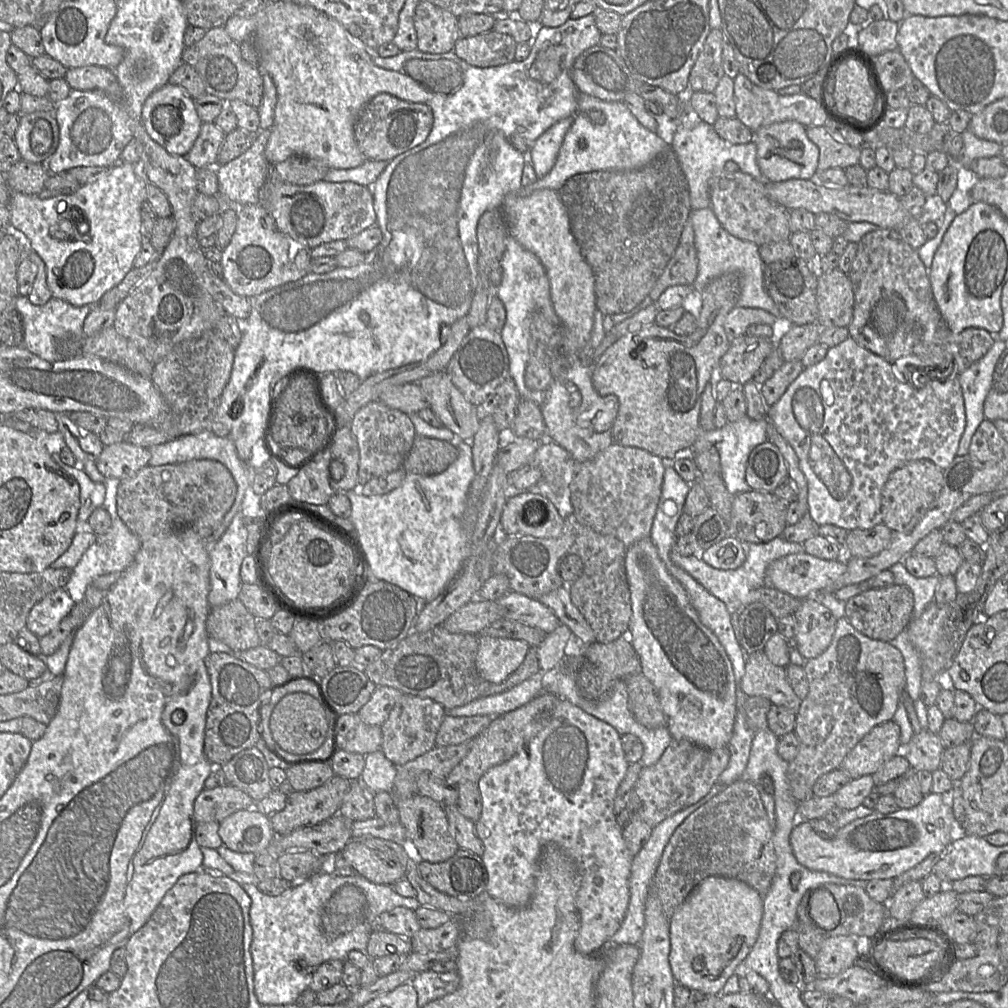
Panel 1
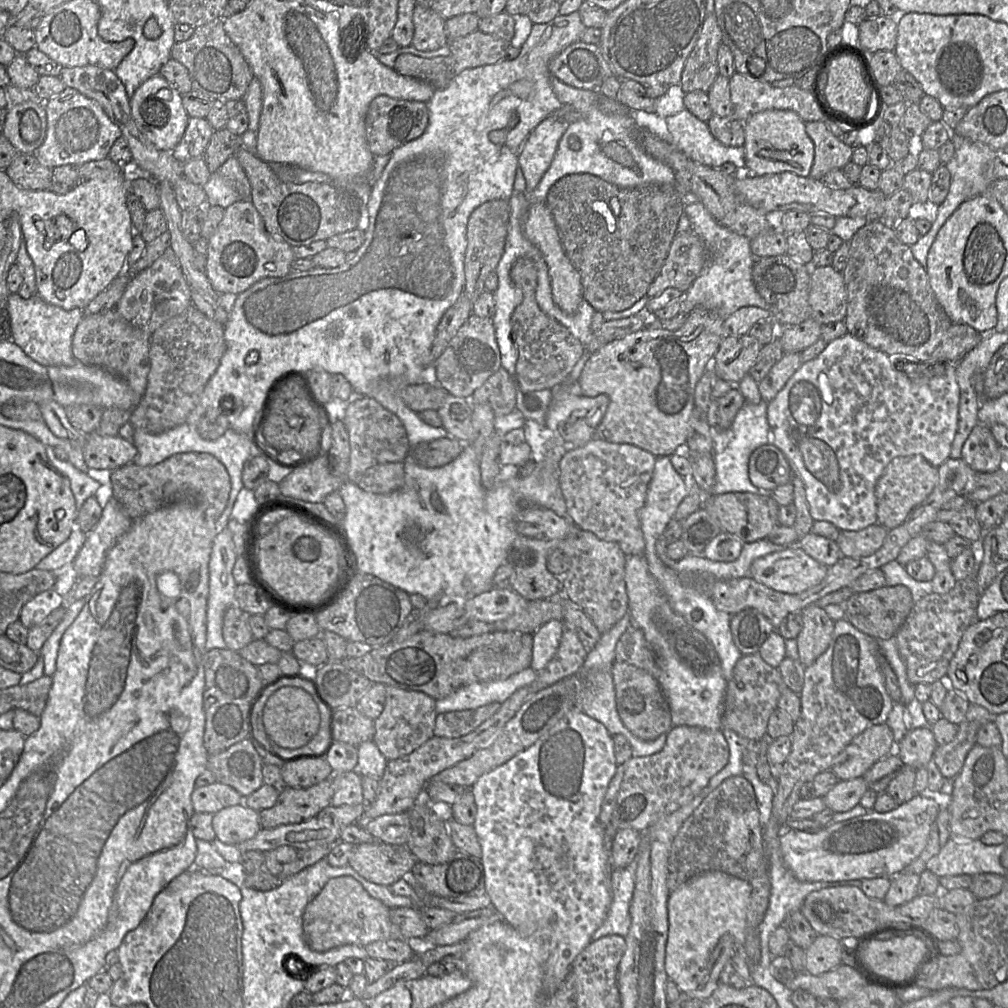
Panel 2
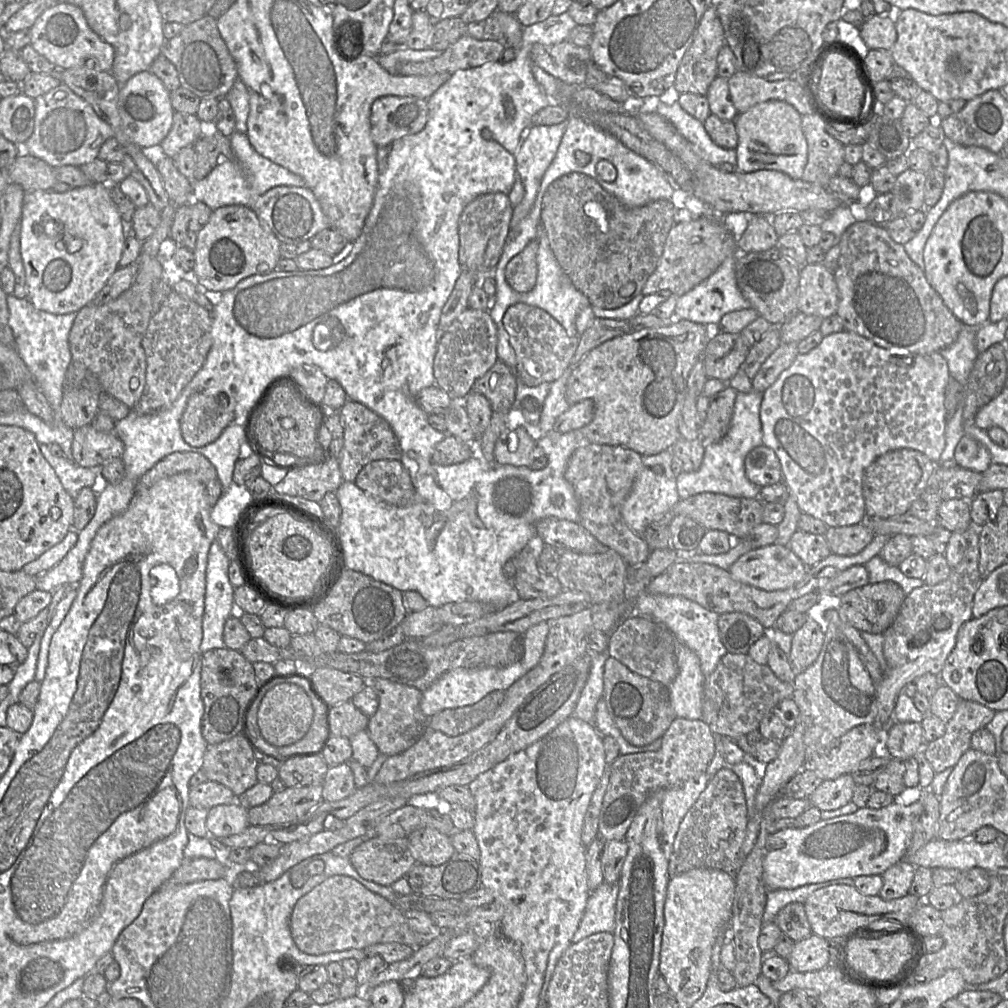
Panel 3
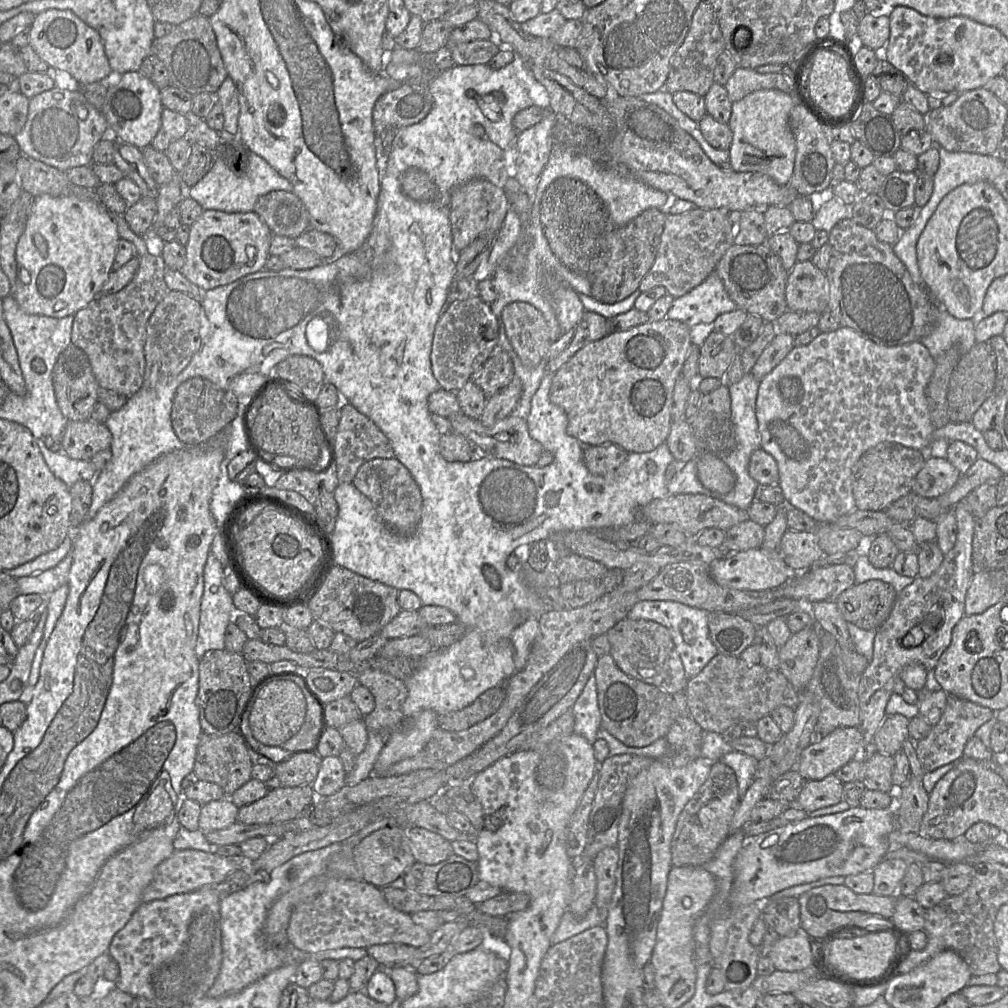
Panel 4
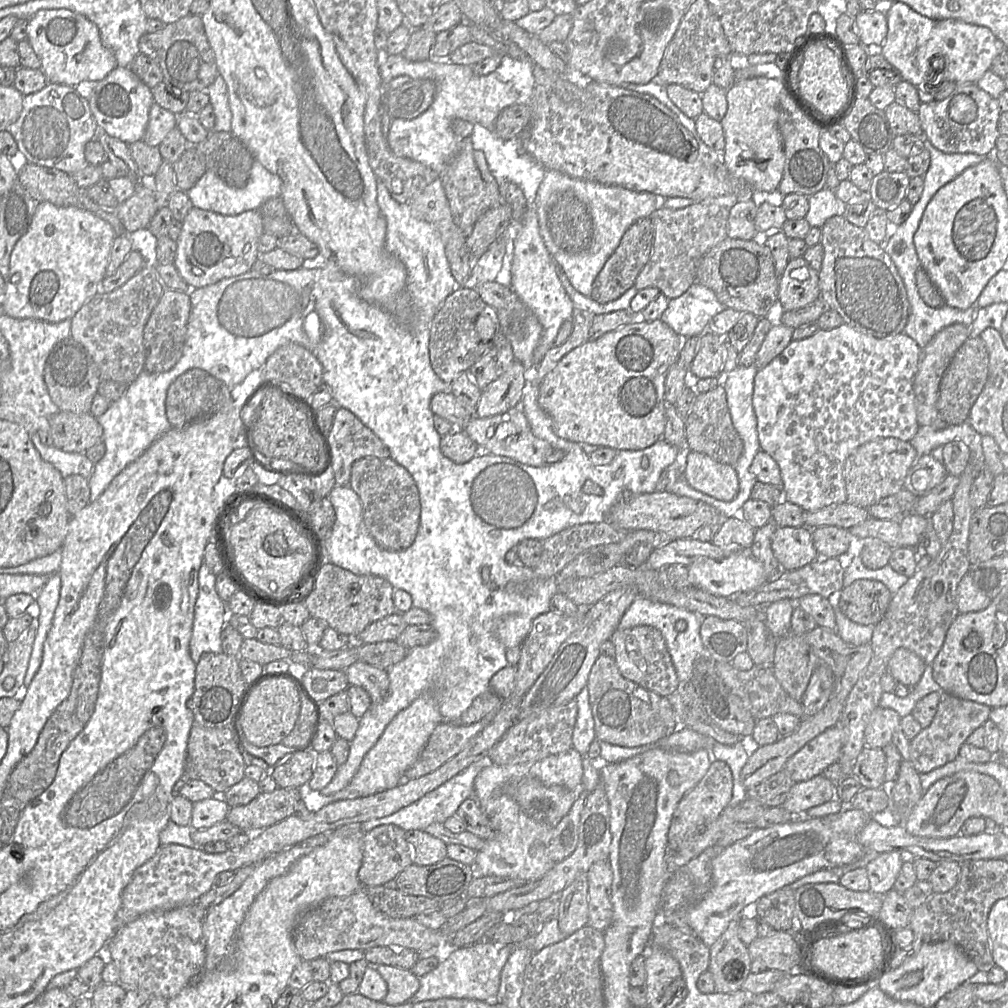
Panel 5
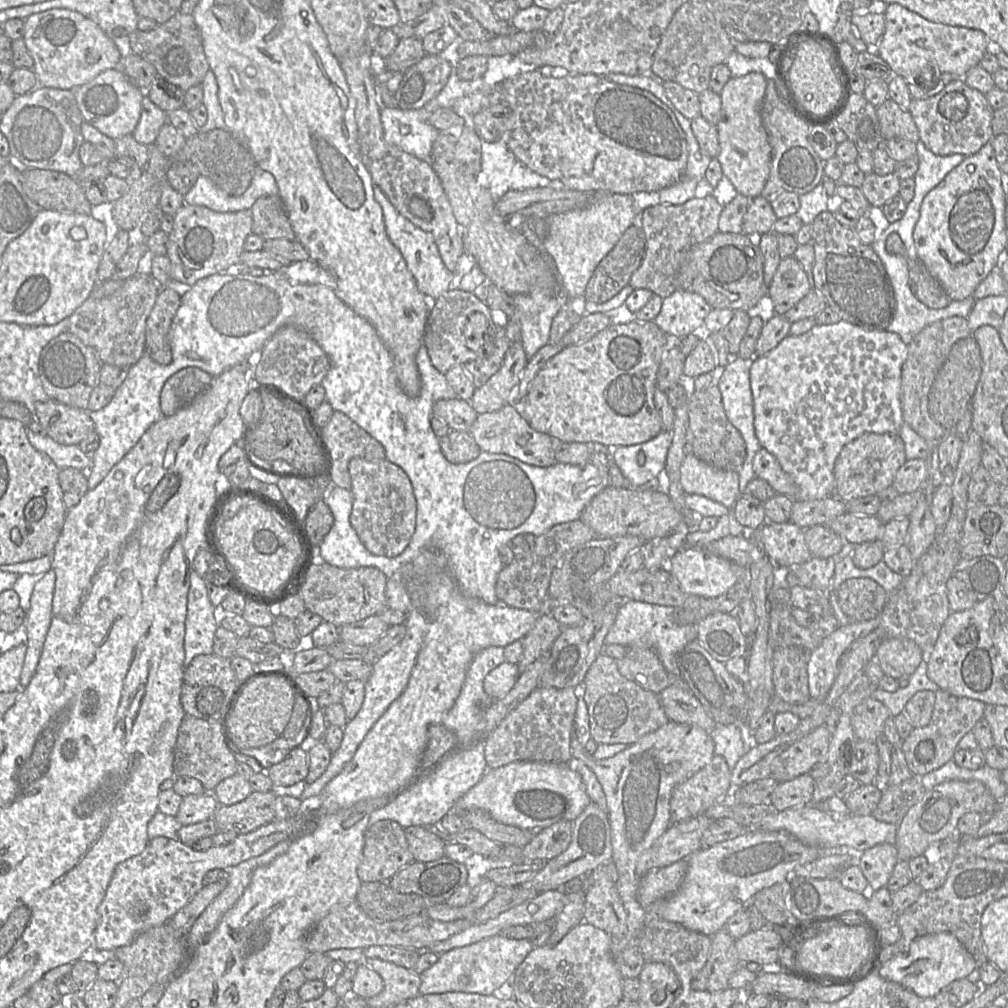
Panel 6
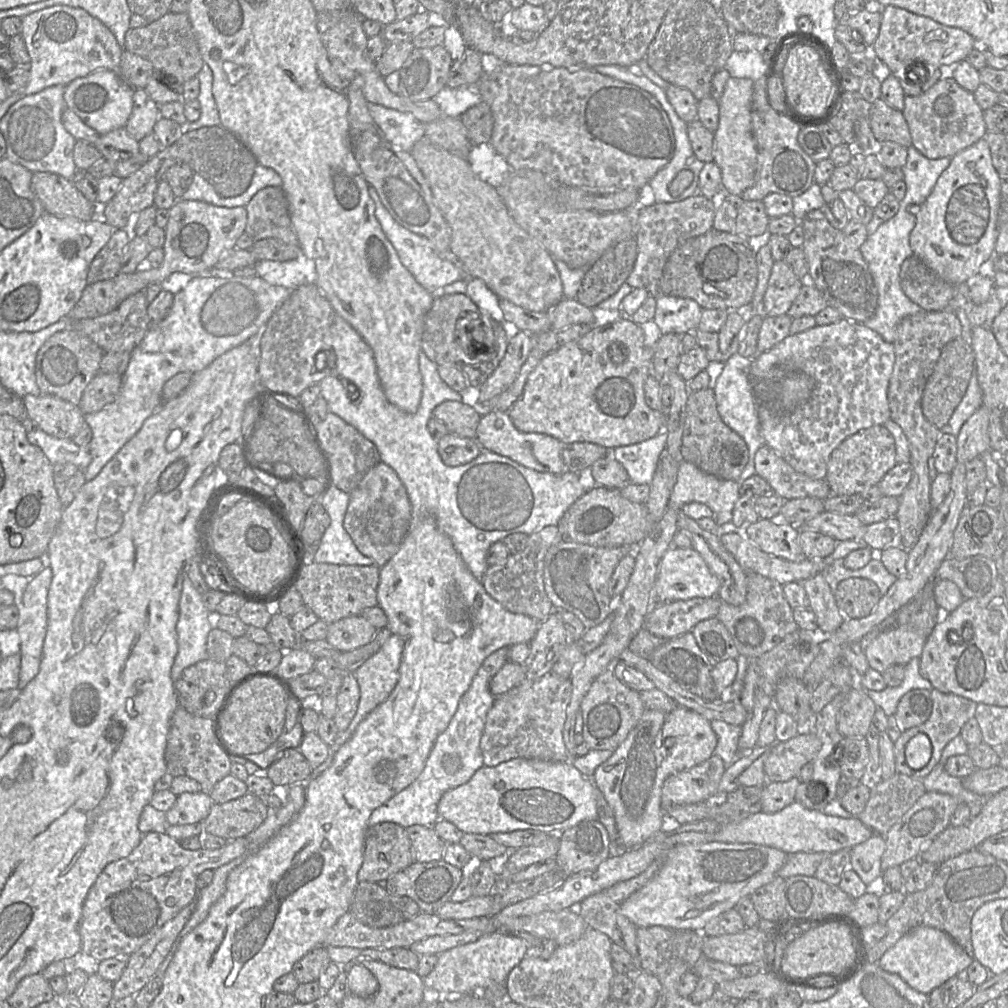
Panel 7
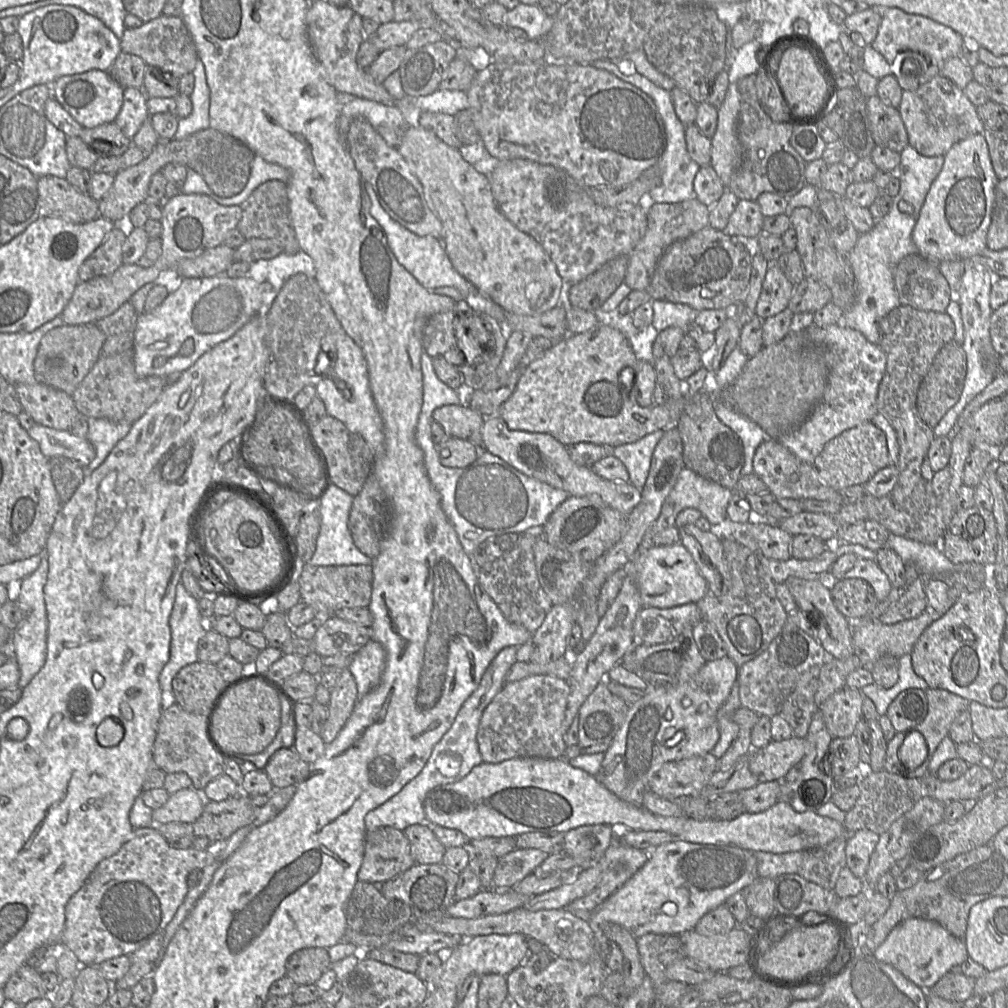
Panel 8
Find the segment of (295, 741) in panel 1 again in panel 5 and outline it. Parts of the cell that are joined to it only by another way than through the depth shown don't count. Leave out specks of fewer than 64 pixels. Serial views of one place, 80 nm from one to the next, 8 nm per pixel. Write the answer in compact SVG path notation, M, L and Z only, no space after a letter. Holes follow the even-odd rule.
M283 678L257 682L243 697L234 717L232 729L241 725L245 739L257 747L279 744L293 730L300 714L300 694L294 684Z

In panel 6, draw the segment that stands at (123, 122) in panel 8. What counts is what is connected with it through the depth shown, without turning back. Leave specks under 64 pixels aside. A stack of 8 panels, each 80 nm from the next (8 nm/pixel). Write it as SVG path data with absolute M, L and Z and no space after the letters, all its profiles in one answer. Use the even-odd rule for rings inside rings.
M145 94L142 99L141 115L132 136L141 144L156 143L159 131L168 123L167 113L156 106Z

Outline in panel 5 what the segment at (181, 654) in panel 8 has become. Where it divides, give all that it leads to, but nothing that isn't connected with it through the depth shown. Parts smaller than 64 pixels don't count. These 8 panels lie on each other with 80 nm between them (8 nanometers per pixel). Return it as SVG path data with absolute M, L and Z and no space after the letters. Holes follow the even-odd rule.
M203 563L198 573L199 591L194 608L190 655L197 663L203 653L222 652L221 632L228 623L227 604L218 595L216 577Z

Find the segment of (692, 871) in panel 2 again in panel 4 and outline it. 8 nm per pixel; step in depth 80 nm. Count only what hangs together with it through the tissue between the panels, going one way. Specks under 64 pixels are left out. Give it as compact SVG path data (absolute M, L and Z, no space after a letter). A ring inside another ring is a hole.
M721 761L713 763L704 784L680 813L671 841L673 867L701 867L710 861L730 835L730 823L739 805L738 783L734 771Z

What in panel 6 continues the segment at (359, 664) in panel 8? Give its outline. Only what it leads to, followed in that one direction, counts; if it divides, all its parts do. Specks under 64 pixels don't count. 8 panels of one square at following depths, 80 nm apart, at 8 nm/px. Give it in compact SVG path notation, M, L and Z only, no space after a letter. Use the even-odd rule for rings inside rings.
M411 608L411 610L406 613L406 621L404 623L406 627L405 637L397 646L372 664L372 673L367 681L364 682L365 697L358 714L354 719L348 721L347 725L343 728L341 745L332 753L330 763L325 772L313 783L305 783L301 800L305 800L311 796L320 797L327 783L339 774L343 767L352 759L357 748L373 725L385 713L391 703L404 691L415 665L424 635L428 629L428 622L428 619L422 611Z

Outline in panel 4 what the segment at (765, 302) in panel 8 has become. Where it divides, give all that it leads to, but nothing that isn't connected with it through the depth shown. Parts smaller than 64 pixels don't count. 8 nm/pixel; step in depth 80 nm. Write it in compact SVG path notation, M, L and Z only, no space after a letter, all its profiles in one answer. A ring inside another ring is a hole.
M810 260L797 261L789 271L785 295L788 311L826 311L829 295L825 272L819 270Z

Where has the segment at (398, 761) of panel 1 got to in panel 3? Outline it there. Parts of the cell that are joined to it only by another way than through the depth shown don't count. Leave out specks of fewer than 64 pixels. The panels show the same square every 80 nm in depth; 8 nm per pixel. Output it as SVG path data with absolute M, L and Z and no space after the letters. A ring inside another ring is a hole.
M384 678L366 681L377 694L379 702L377 711L369 717L366 731L381 754L387 757L398 755L415 744L427 727L428 718L420 709L422 692Z

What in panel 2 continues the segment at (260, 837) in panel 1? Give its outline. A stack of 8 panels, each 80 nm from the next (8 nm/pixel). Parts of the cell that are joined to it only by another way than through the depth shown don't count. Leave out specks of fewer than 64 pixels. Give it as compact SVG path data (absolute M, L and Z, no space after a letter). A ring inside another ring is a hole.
M240 804L214 813L212 827L216 838L227 845L239 845L253 838L261 829L258 812Z

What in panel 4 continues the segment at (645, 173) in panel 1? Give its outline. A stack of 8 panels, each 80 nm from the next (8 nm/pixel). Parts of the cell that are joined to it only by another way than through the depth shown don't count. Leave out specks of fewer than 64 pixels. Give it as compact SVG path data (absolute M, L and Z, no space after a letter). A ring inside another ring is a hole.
M561 177L546 190L541 202L541 225L548 244L558 260L571 271L585 275L591 282L591 297L605 305L621 302L638 290L652 267L660 244L667 213L650 208L624 226L615 226L600 197L583 181L575 177Z

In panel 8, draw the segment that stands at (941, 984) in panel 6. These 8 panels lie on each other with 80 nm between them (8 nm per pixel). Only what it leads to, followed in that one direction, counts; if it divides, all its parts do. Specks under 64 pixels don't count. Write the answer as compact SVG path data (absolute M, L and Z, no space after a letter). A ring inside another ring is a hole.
M908 918L895 926L874 957L900 971L917 986L931 990L936 982L953 967L960 966L968 957L964 940L954 936L940 923L923 918Z

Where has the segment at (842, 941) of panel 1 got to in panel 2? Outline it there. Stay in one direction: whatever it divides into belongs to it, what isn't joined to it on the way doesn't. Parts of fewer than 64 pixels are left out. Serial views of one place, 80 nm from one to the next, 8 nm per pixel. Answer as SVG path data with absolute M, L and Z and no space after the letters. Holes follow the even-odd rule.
M818 935L805 950L805 971L811 975L820 975L843 964L847 951L841 941Z

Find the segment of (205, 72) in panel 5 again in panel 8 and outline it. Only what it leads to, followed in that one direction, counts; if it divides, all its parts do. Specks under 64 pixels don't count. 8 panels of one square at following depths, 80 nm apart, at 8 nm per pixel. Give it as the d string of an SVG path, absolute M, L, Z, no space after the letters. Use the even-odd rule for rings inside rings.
M160 15L138 28L126 28L119 40L123 53L136 55L147 65L170 72L177 78L192 73L198 60L193 38L179 16Z

